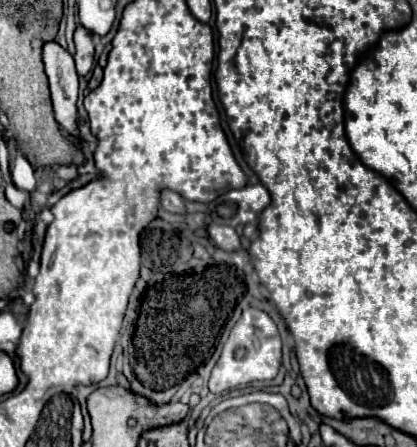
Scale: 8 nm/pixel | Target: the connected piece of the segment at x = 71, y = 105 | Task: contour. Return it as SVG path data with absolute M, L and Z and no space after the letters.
M46 42L42 46L44 52L44 68L46 76L50 80L50 94L52 104L56 112L56 122L62 126L62 130L70 136L80 138L78 130L78 74L74 70L74 58L68 54L66 48L62 48L58 42Z

